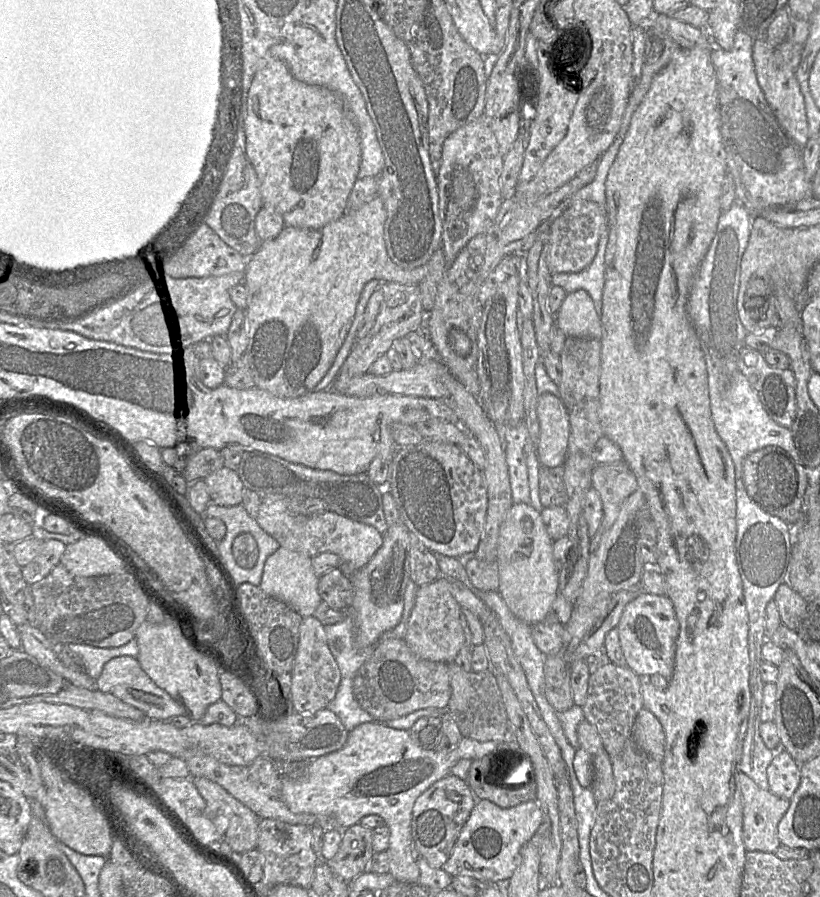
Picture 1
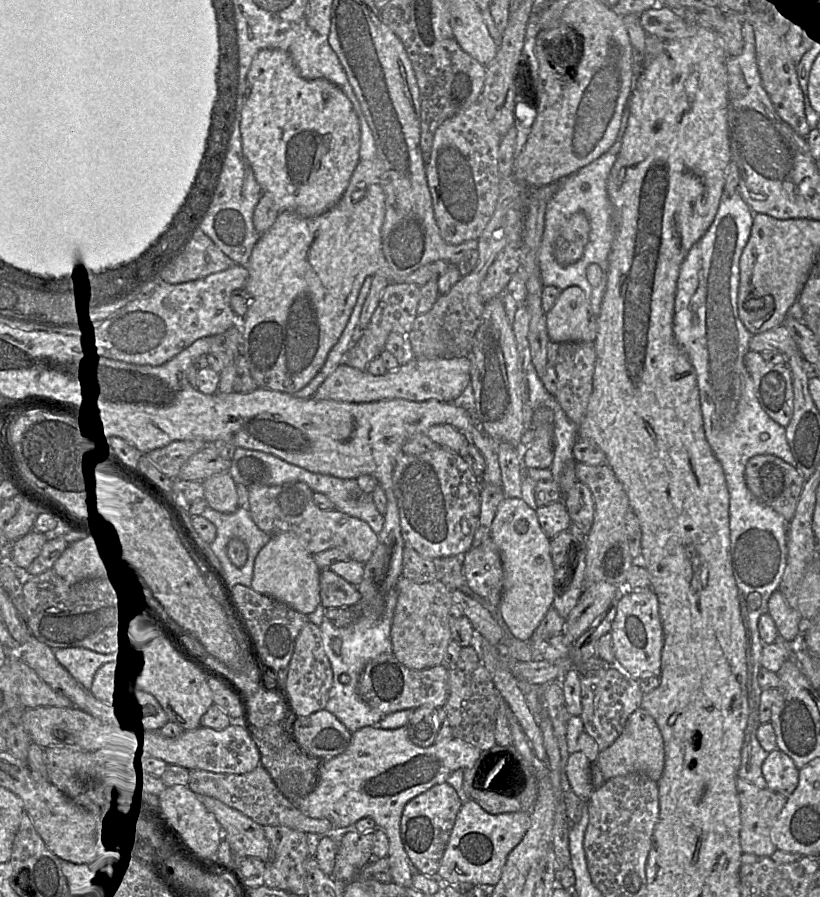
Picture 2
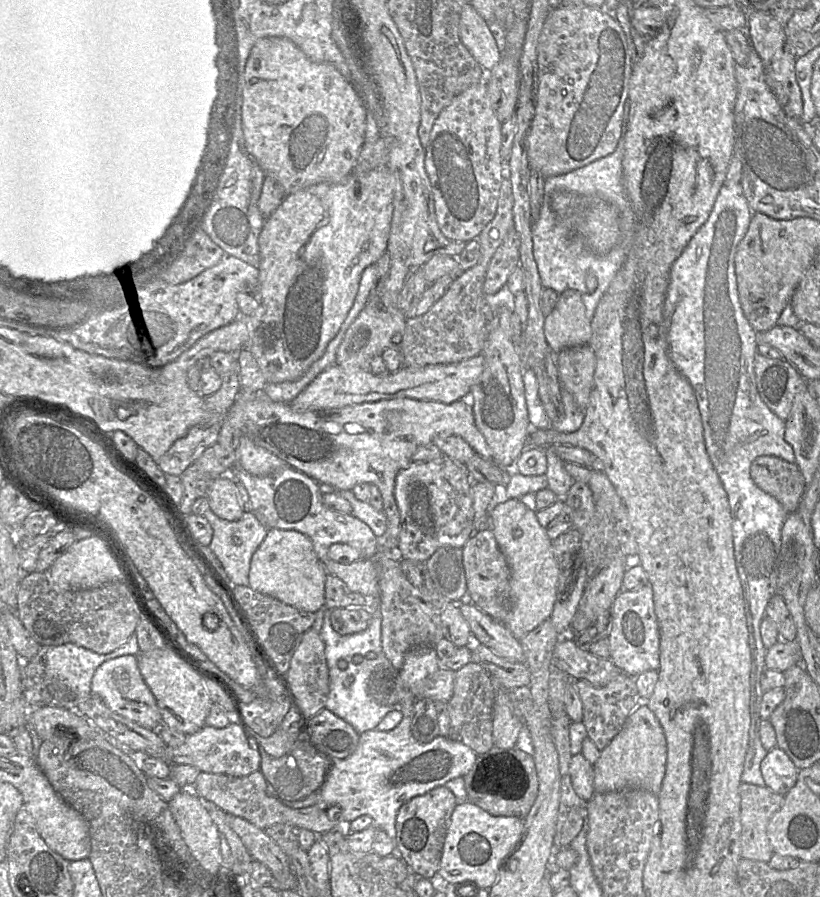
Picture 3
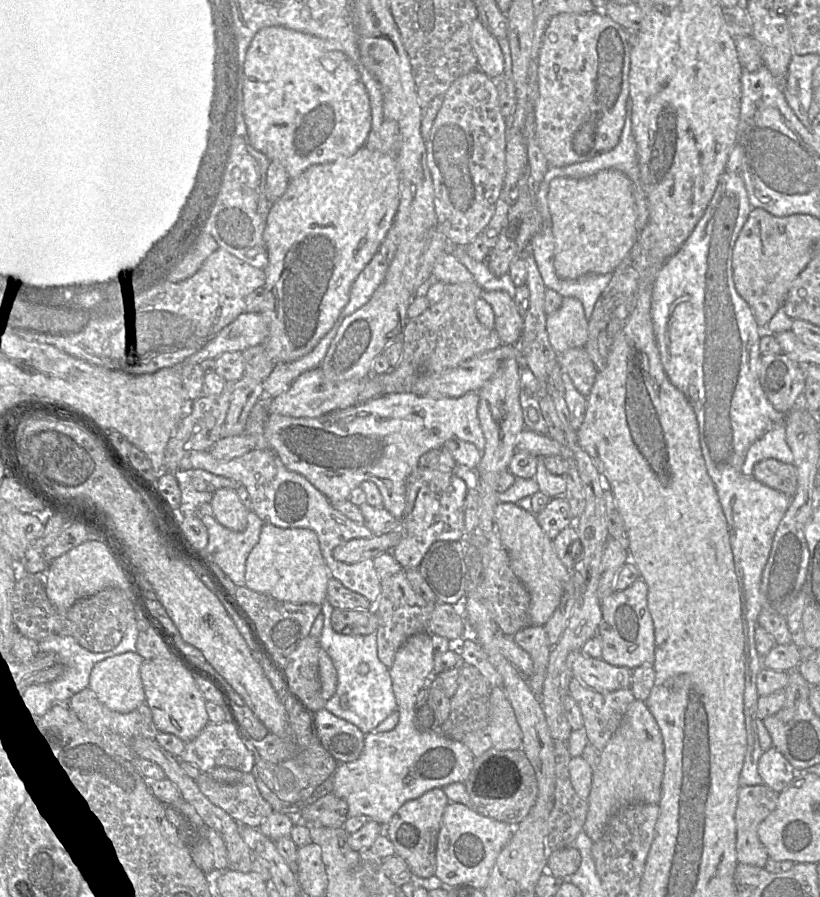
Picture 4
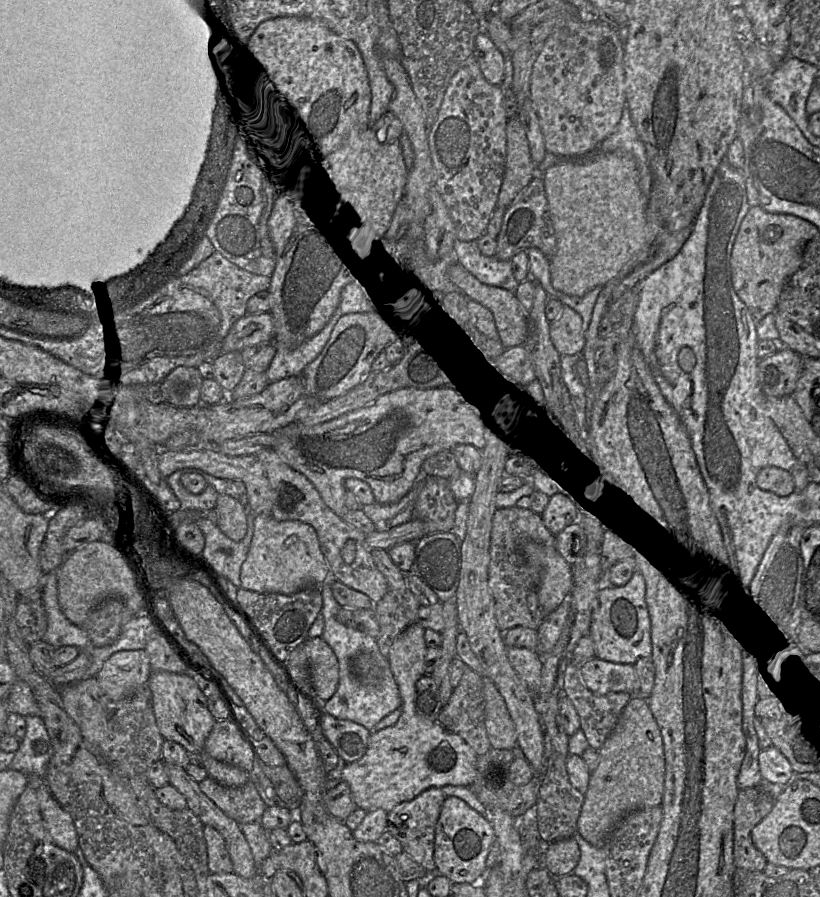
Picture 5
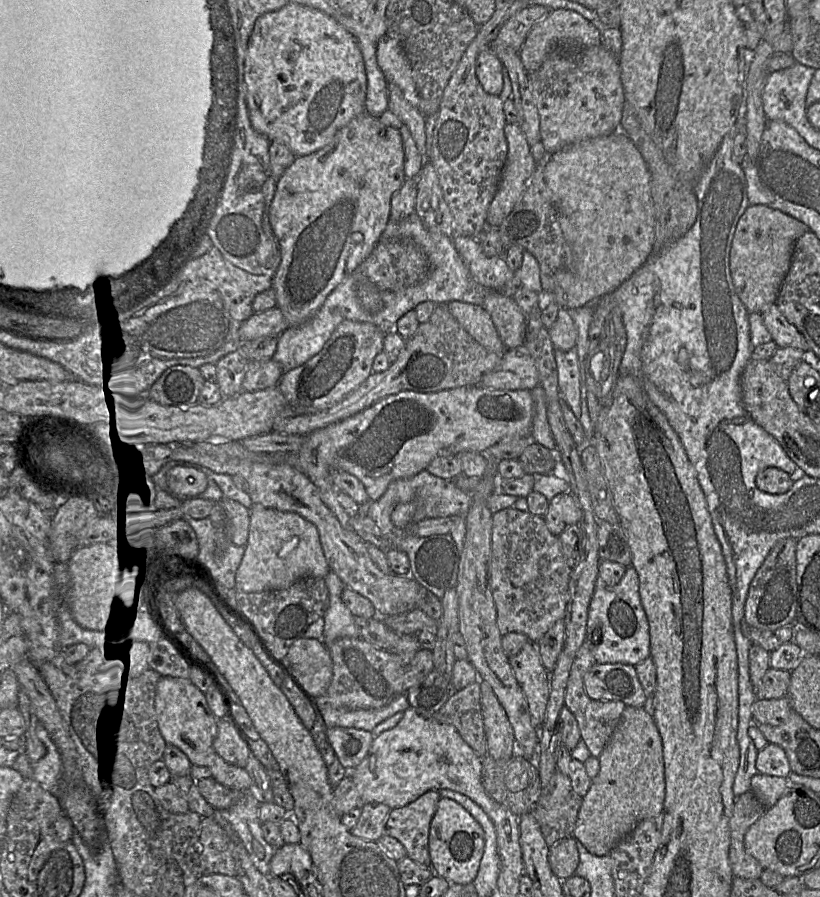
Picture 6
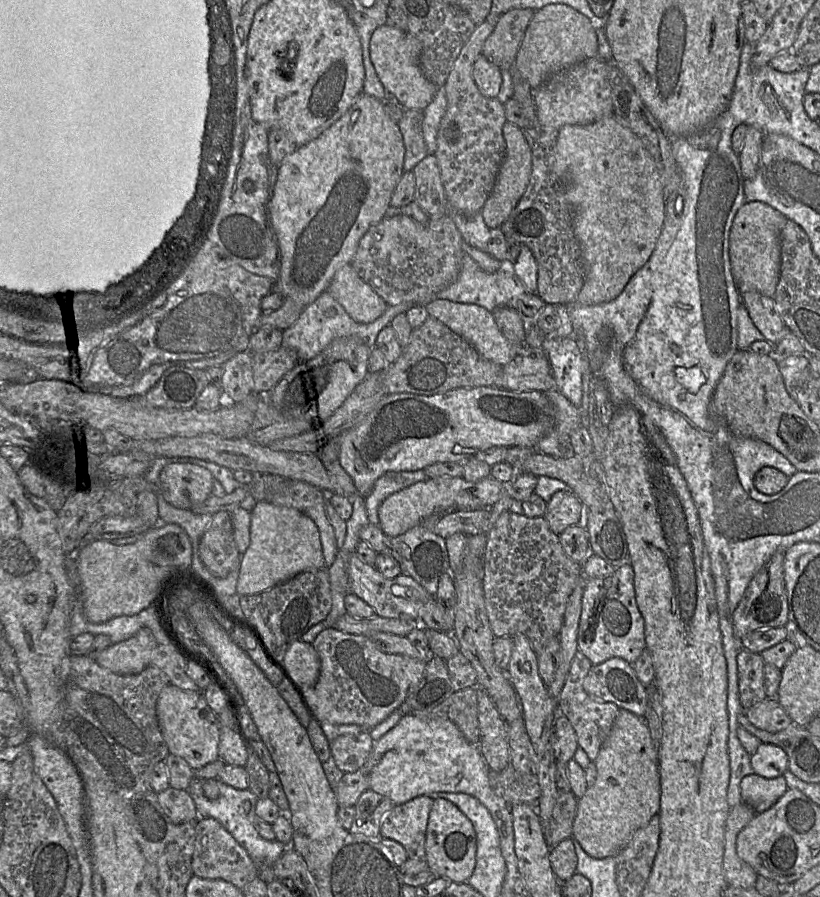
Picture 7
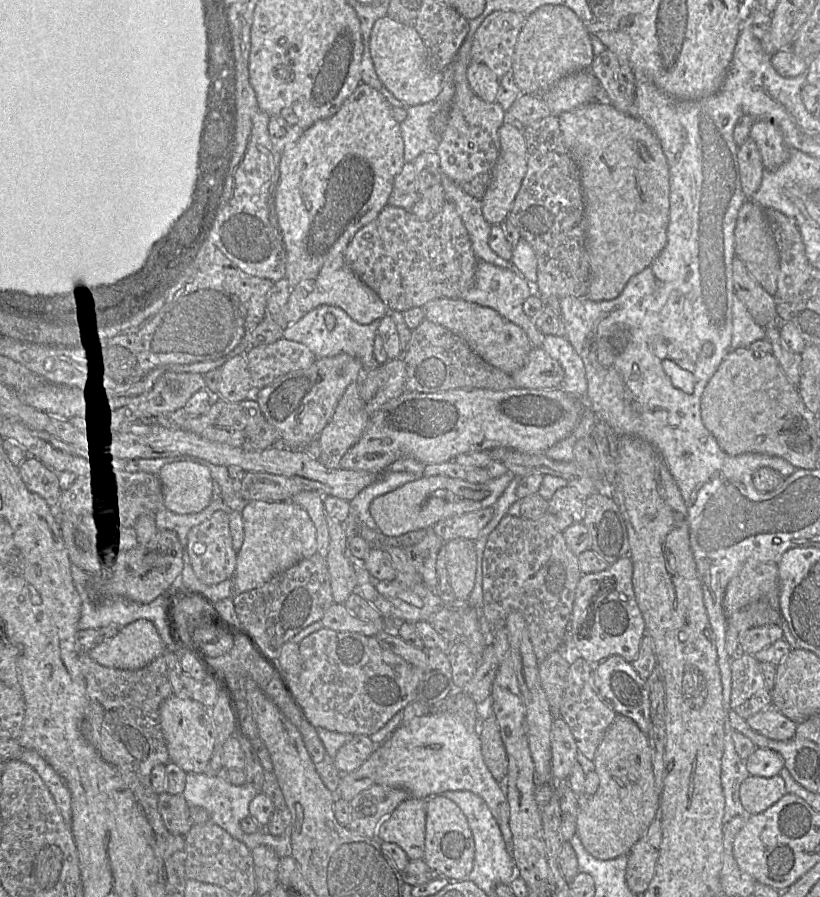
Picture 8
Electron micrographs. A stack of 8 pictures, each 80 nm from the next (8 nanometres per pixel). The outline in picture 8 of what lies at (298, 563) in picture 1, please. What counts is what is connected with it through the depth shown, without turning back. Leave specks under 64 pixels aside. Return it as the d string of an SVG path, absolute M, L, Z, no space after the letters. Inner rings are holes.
M252 501L245 506L241 515L244 542L237 553L233 598L261 587L277 574L317 553L315 525L307 511L292 501Z

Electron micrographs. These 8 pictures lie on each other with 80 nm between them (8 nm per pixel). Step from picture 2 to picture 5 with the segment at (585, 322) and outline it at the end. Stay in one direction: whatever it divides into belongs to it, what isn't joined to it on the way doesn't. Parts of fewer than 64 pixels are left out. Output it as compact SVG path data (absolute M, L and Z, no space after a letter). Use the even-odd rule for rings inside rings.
M563 305L558 317L549 323L551 341L560 355L581 354L586 343L582 317Z

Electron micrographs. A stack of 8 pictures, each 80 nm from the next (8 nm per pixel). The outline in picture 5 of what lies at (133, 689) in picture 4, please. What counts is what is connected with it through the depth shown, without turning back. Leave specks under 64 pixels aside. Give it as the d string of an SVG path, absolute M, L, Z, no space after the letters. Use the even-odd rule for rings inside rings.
M144 649L112 654L101 666L96 679L112 701L122 700L147 683L152 669Z

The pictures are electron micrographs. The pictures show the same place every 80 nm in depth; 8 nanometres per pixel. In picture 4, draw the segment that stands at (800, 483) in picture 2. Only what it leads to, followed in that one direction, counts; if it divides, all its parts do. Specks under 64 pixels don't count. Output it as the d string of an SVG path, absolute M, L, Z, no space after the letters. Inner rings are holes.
M773 458L759 461L753 470L756 480L772 489L793 497L798 486L797 469Z

